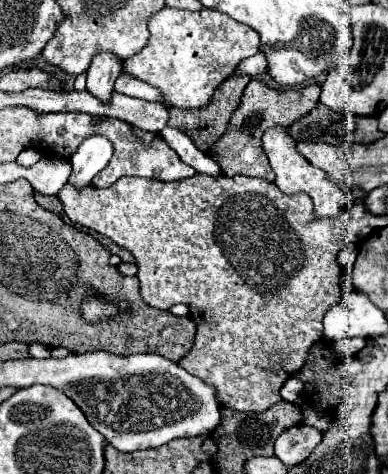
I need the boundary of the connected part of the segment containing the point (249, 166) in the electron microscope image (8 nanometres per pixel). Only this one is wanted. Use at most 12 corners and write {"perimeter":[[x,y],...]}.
{"perimeter":[[252,79],[208,155],[226,177],[274,181],[262,133],[318,105],[320,85]]}

